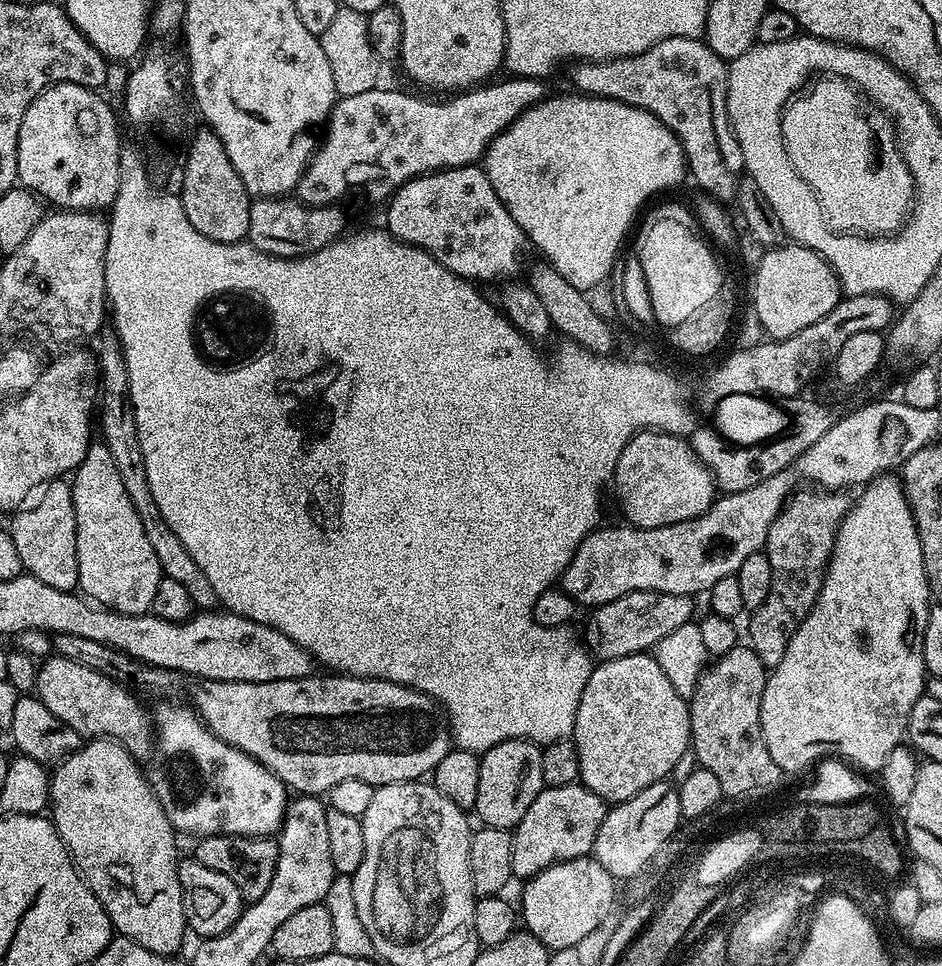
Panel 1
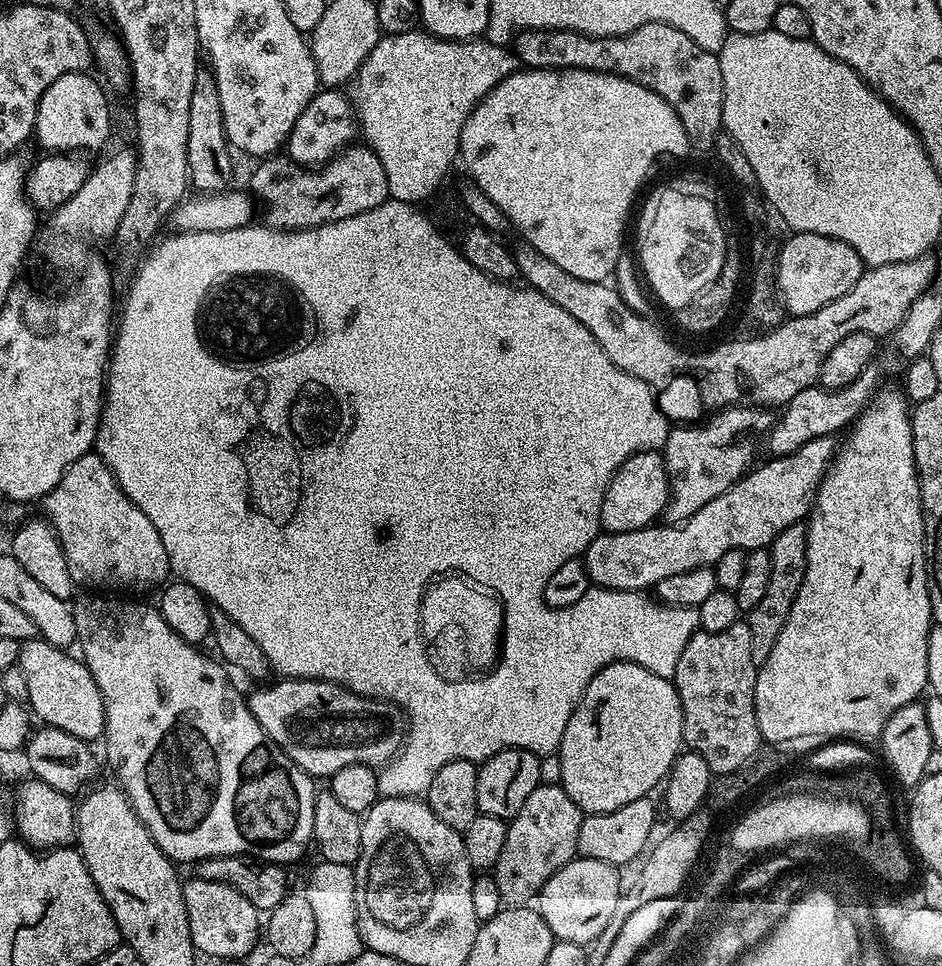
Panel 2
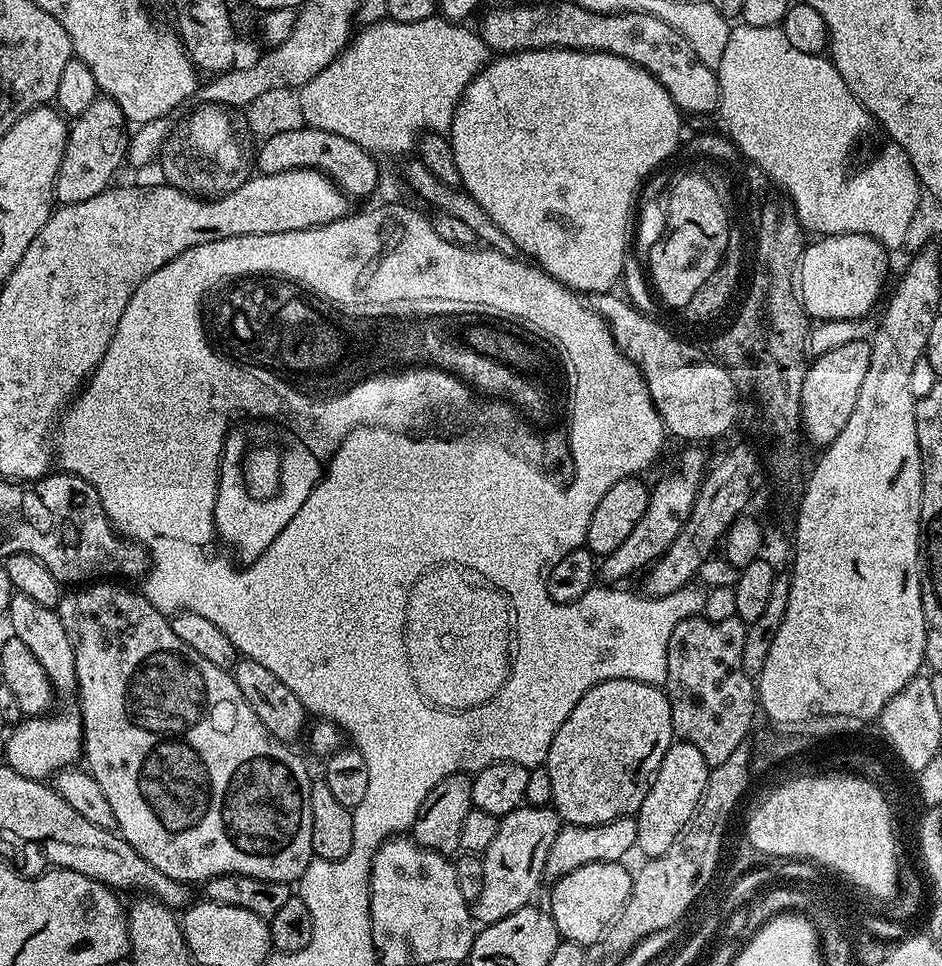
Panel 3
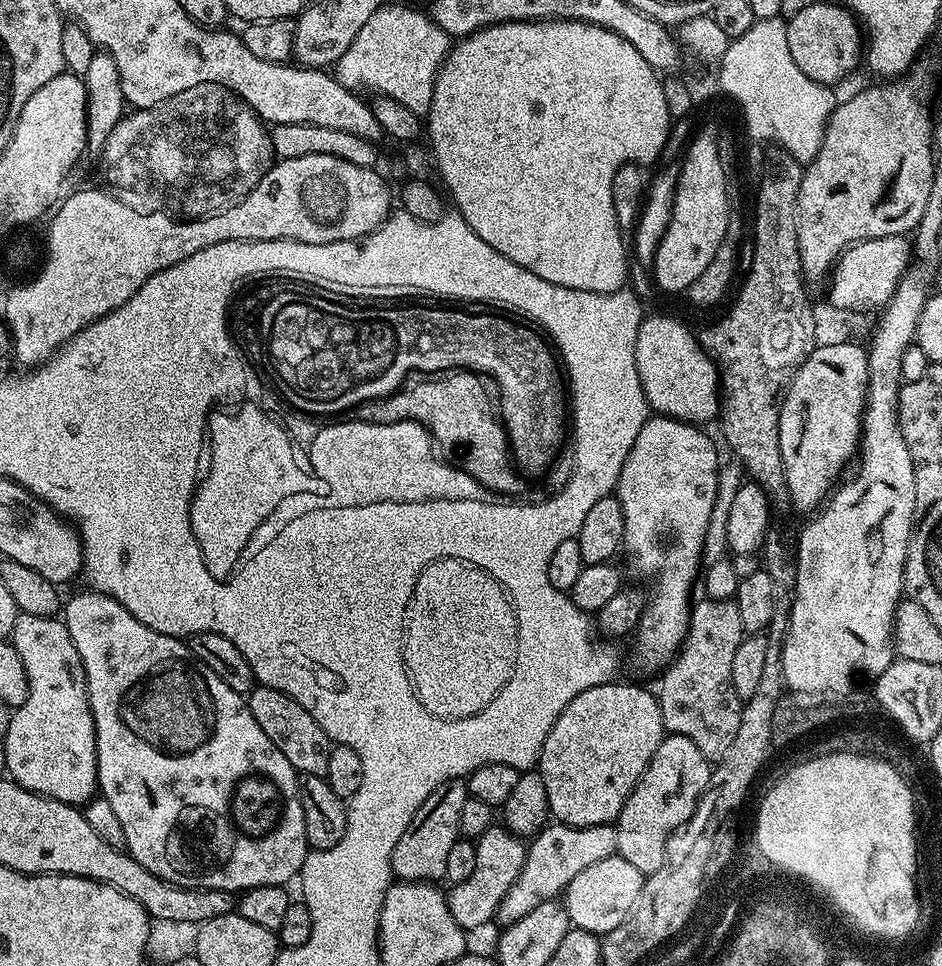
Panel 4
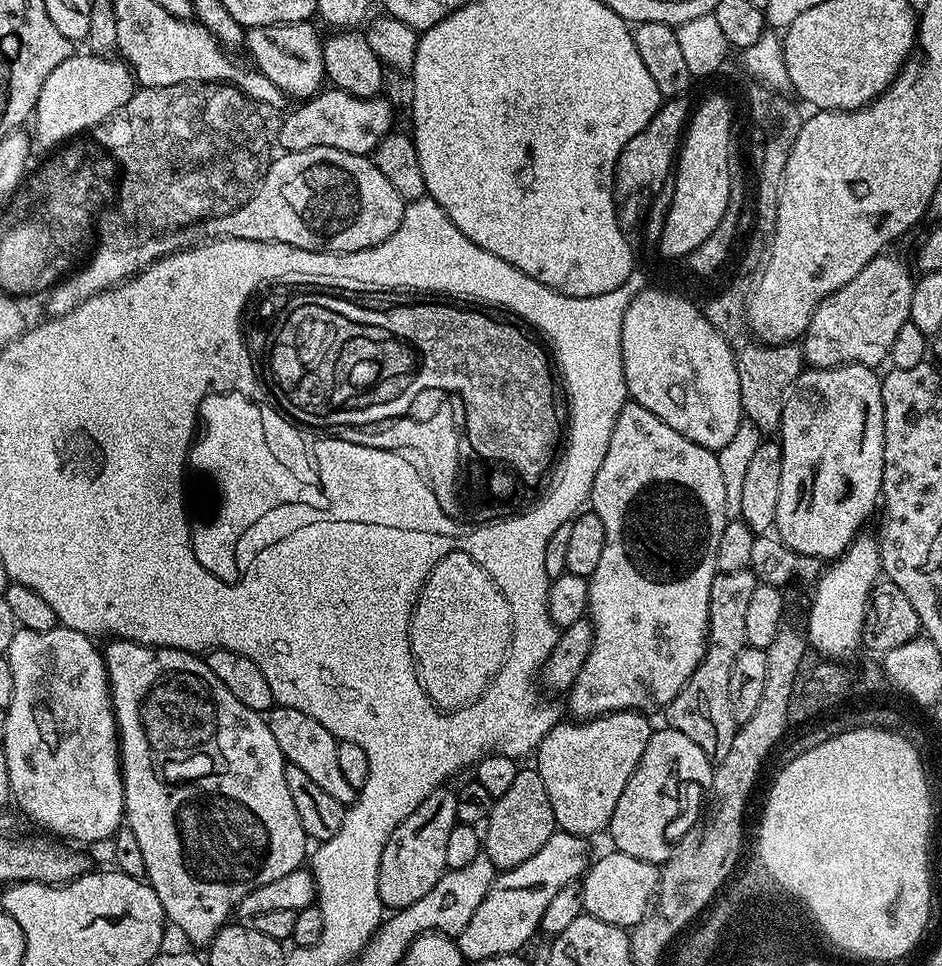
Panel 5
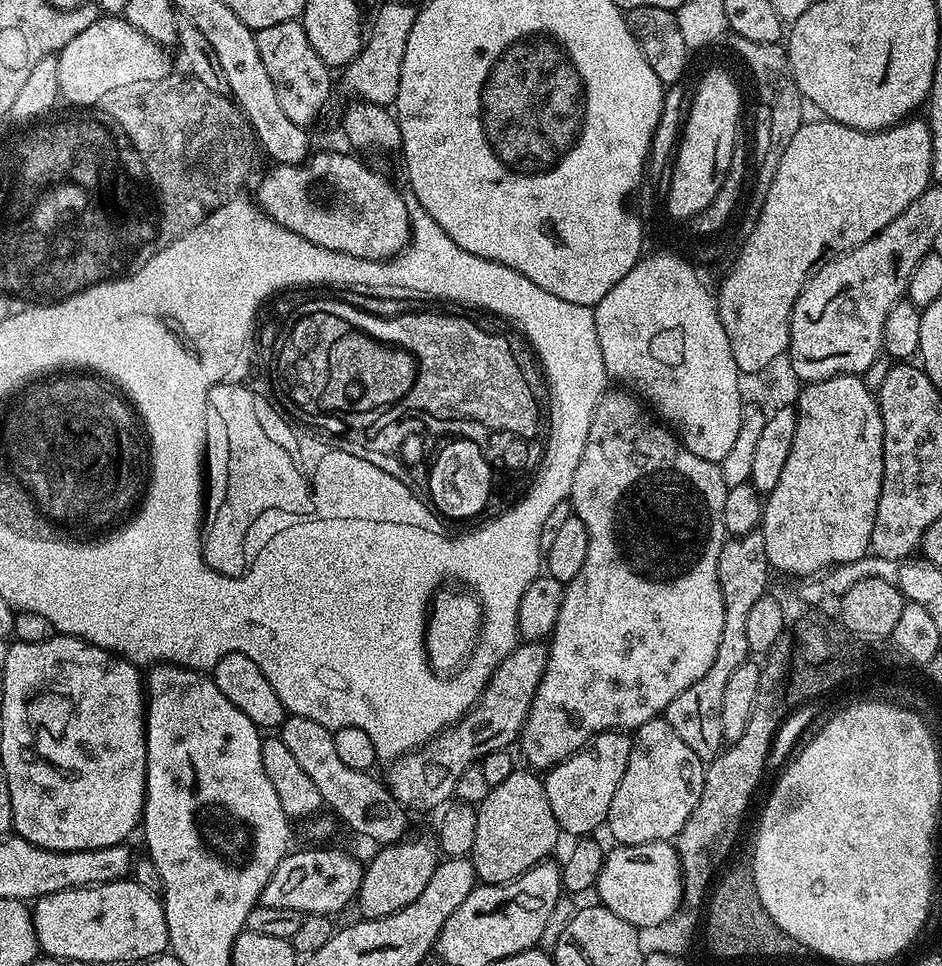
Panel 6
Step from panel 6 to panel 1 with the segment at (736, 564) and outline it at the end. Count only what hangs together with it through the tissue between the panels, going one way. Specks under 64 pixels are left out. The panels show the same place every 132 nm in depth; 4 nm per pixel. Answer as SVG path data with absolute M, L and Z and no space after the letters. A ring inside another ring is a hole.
M738 646L726 654L715 657L705 667L698 678L696 693L690 697L688 713L692 727L691 755L696 755L695 763L701 768L710 770L714 778L718 778L718 786L722 786L724 796L748 796L759 788L772 788L782 779L778 762L770 758L770 750L766 750L766 742L762 738L760 711L762 710L762 690L766 690L769 669L765 668L762 658L754 654L747 646Z

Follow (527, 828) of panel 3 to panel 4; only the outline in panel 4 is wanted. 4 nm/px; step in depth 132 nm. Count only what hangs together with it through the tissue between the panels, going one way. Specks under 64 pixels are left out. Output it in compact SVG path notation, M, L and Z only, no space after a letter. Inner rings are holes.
M493 826L486 830L475 841L478 854L478 866L474 866L470 878L466 882L458 882L447 889L448 909L458 922L458 926L465 930L480 928L489 919L495 917L502 898L506 898L506 890L514 886L514 878L522 874L522 866L526 862L528 853L525 841L503 826Z

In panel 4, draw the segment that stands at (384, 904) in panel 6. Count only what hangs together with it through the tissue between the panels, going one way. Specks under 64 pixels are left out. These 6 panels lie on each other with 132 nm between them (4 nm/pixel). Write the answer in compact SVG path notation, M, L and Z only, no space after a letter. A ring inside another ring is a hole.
M463 779L442 782L422 802L422 806L412 816L410 826L406 826L406 834L398 838L398 846L394 846L392 855L392 874L397 881L414 880L417 882L440 882L446 874L446 858L456 840L461 839L458 826L458 814L462 805L469 800L468 785Z

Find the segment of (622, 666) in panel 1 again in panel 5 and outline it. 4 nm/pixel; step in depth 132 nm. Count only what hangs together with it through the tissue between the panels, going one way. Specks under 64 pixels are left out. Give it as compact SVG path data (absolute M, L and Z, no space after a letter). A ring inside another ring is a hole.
M608 712L604 716L593 716L581 719L579 722L572 722L576 724L558 722L544 735L542 742L536 747L534 753L534 767L537 774L542 778L542 786L546 786L546 794L550 794L550 806L554 806L554 818L559 831L592 838L595 832L603 833L607 829L610 818L614 814L614 806L618 806L618 798L622 794L622 790L626 790L626 782L630 782L630 774L634 774L638 762L642 762L642 754L646 754L646 742L650 742L654 731L654 724L651 724L648 720L651 719L643 712Z

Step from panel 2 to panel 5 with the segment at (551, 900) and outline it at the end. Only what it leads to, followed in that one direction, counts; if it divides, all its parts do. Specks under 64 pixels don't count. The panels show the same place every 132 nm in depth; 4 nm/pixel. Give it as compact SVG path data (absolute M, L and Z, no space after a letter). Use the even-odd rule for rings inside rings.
M608 850L601 860L591 861L582 877L584 912L594 918L602 918L602 922L630 930L647 914L656 885L660 883L660 871L655 864L630 858L630 854Z

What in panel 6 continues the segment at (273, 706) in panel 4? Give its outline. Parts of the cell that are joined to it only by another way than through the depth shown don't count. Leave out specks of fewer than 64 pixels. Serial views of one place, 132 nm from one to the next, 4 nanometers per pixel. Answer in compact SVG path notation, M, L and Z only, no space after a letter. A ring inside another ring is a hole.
M289 715L278 729L279 740L286 742L290 754L313 780L314 786L318 786L318 794L322 794L327 811L337 821L340 819L350 831L373 840L376 846L397 844L405 839L409 835L409 813L404 805L392 797L392 792L383 779L375 780L372 772L359 772L345 766L338 758L332 734L332 728L321 726L319 722L314 722L314 718L293 715Z

